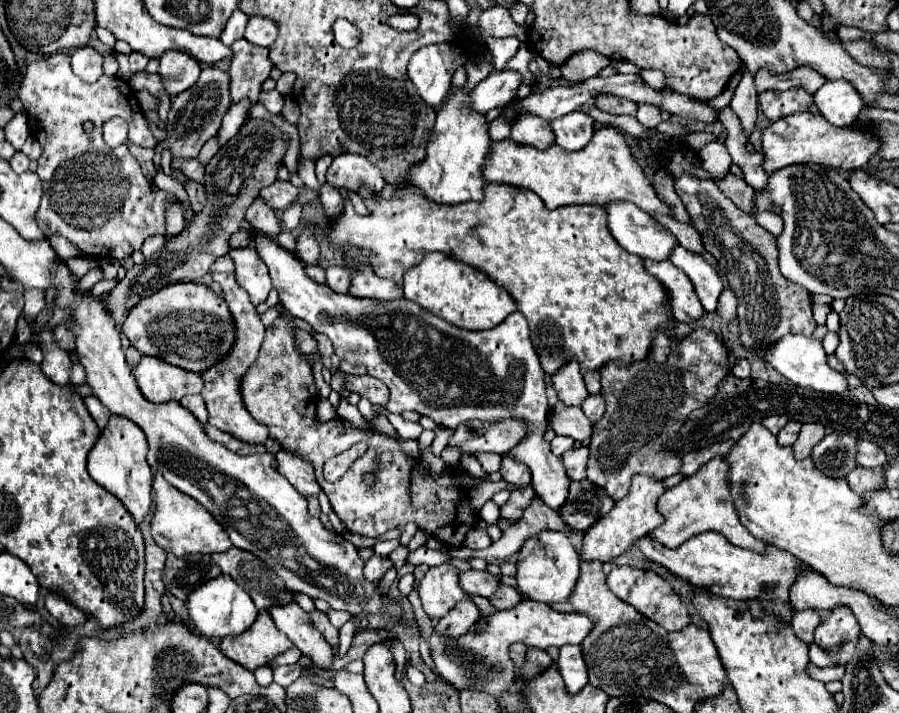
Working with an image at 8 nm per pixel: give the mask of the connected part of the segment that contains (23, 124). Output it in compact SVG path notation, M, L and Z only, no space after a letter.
M15 115L7 125L5 125L5 139L19 151L25 143L25 139L29 137L29 123L27 123L27 115Z

